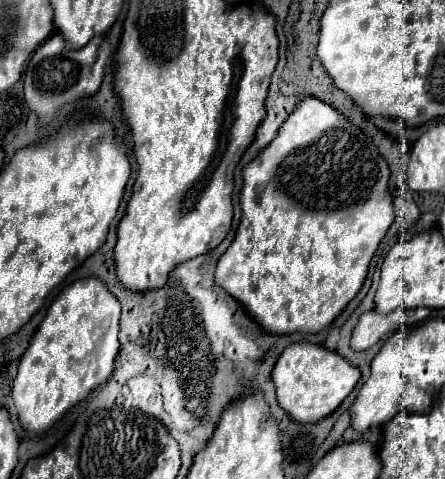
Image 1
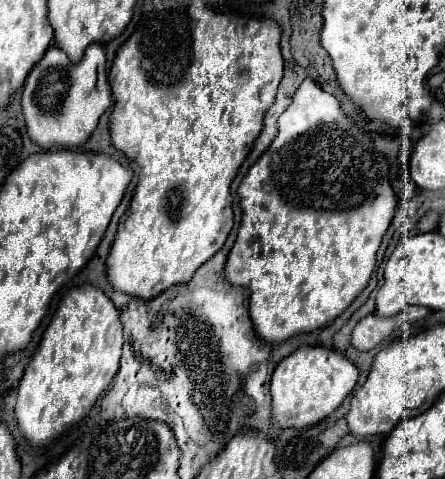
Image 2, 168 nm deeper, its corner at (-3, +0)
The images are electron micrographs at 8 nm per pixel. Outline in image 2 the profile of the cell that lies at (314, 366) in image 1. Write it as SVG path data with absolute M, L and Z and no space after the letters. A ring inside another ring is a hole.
M300 346L272 374L272 416L282 428L306 428L332 414L358 382L358 368L338 350Z

